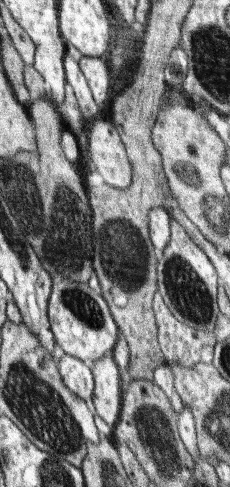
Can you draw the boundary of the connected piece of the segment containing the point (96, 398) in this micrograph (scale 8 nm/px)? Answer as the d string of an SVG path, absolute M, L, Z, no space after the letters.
M111 355L101 357L93 366L96 393L93 393L93 410L111 428L118 423L124 394L119 369Z

